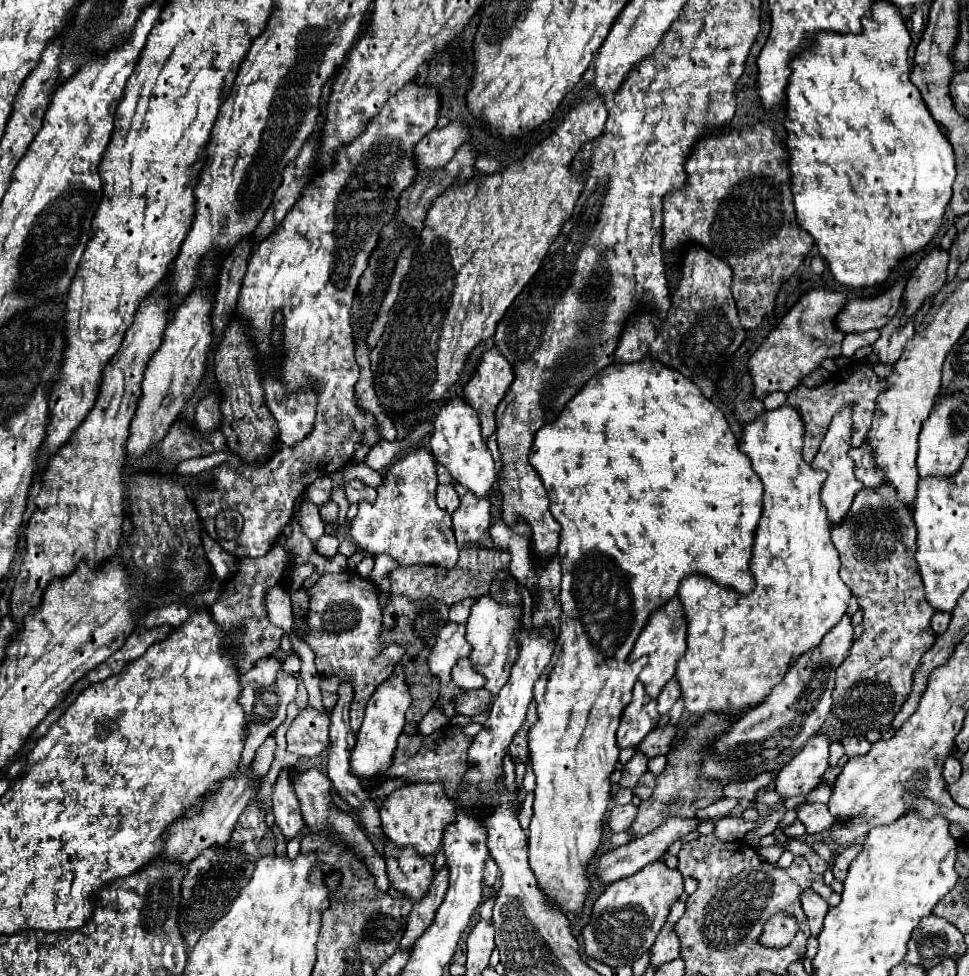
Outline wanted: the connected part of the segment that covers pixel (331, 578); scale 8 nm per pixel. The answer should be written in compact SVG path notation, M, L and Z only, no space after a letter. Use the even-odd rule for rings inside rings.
M356 571L322 575L308 591L310 605L306 611L308 633L306 643L314 651L314 665L320 675L334 675L342 683L350 681L354 685L354 699L350 703L350 727L358 733L364 717L364 709L374 693L374 689L386 681L386 675L392 675L396 661L402 657L402 645L396 645L396 657L392 657L394 647L380 649L378 633L382 627L382 613L378 607L376 587L368 577L358 575Z

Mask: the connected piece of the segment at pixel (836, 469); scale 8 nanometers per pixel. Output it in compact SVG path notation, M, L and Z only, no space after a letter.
M844 409L844 413L838 413L830 427L828 427L828 433L814 457L814 461L810 463L812 469L822 469L828 473L824 485L822 485L822 491L820 491L820 499L822 499L822 505L826 507L828 511L828 521L832 525L840 525L844 521L844 517L848 515L850 511L850 505L856 497L856 493L864 487L856 477L854 477L854 461L848 457L848 449L850 449L850 433L852 433L852 421L850 421L850 409Z

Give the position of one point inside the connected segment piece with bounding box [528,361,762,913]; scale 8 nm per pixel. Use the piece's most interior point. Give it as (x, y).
(644, 475)

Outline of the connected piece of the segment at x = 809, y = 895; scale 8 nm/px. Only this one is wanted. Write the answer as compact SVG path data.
M811 889L804 890L804 893L800 895L800 901L802 901L802 909L804 909L808 923L810 923L810 931L816 937L822 929L822 919L824 919L824 913L828 911L830 905Z

